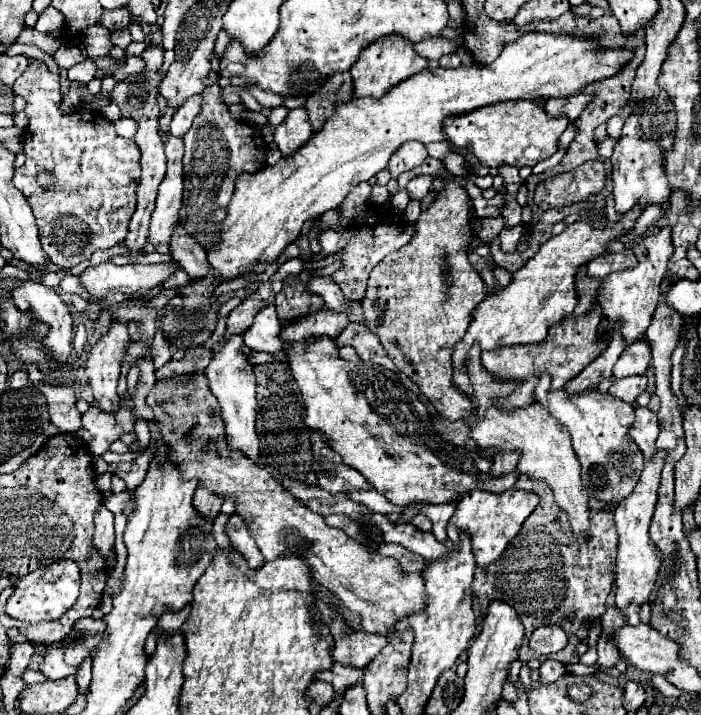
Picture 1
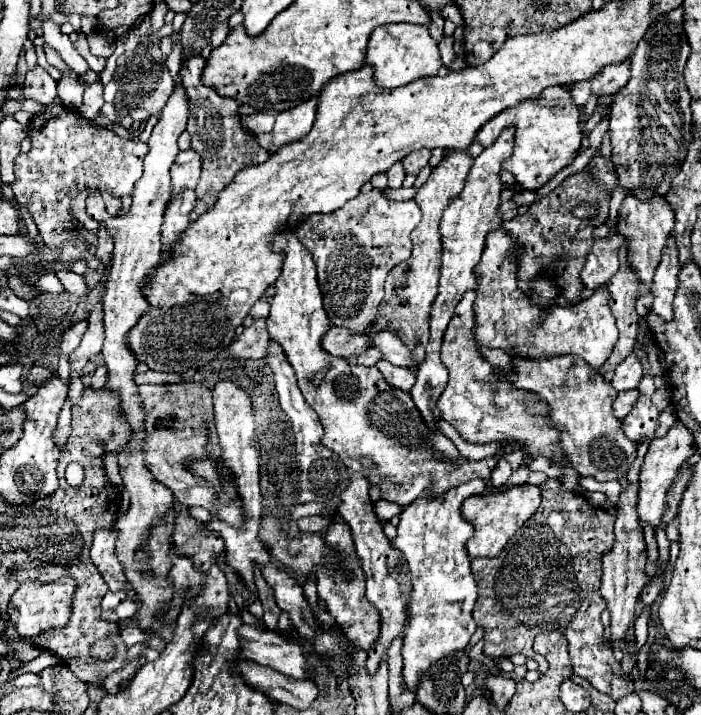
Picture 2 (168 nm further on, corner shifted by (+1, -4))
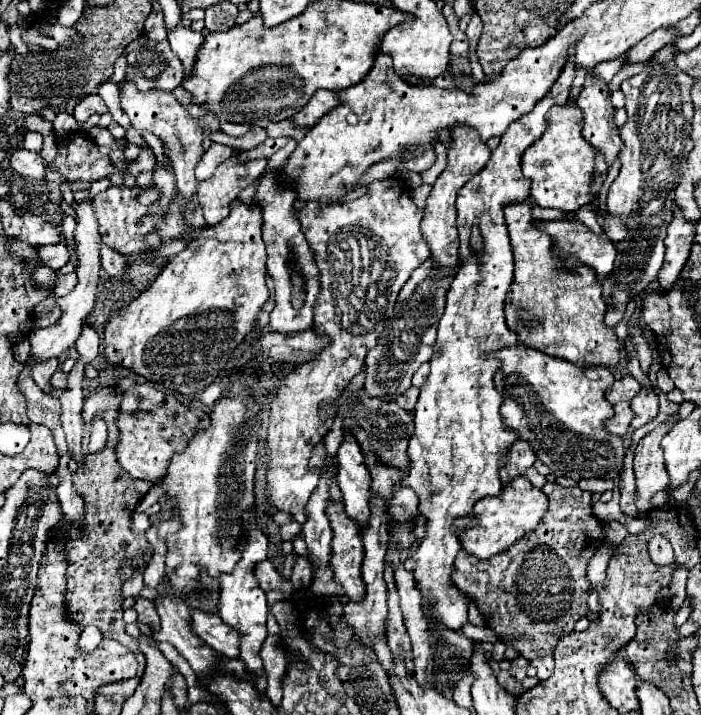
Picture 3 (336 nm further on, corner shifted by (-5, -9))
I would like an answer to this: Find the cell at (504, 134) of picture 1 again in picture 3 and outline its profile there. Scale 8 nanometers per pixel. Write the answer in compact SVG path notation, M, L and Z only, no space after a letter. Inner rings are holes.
M573 109L573 117L549 117L549 125L539 141L535 141L521 159L521 169L531 179L531 197L539 207L557 207L575 211L591 203L607 177L607 163L593 145L581 137L581 109Z

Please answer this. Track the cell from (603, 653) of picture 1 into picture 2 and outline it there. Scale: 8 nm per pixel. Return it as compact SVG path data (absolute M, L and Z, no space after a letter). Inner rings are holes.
M629 484L627 490L621 492L617 504L617 520L615 520L615 544L603 556L603 574L601 574L601 596L607 602L607 610L611 614L611 640L623 640L635 620L635 606L639 600L639 592L649 582L645 576L645 564L639 560L639 552L645 548L643 536L639 536L639 522L635 520L635 500L637 500L637 484Z

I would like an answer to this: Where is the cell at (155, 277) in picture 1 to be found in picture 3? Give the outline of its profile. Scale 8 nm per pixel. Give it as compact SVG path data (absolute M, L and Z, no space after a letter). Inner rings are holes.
M75 273L57 275L57 279L55 279L55 295L57 295L57 297L67 295L75 285L77 285L77 275L75 275Z

